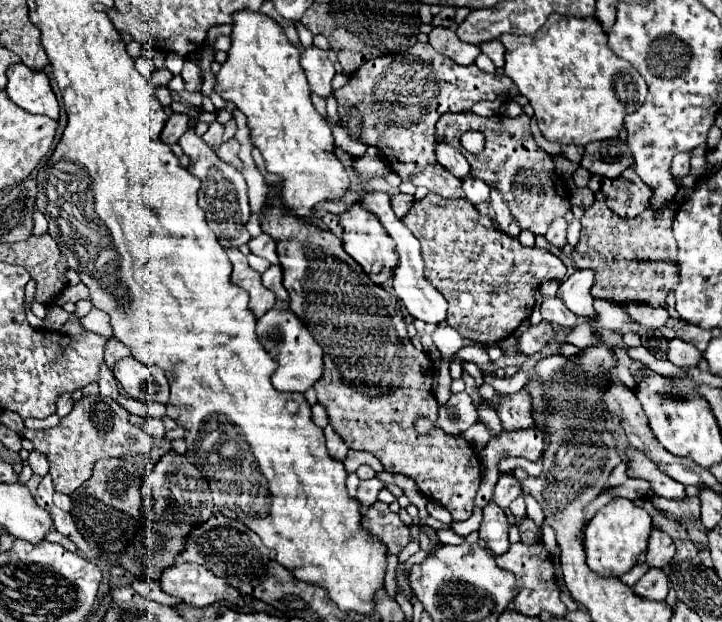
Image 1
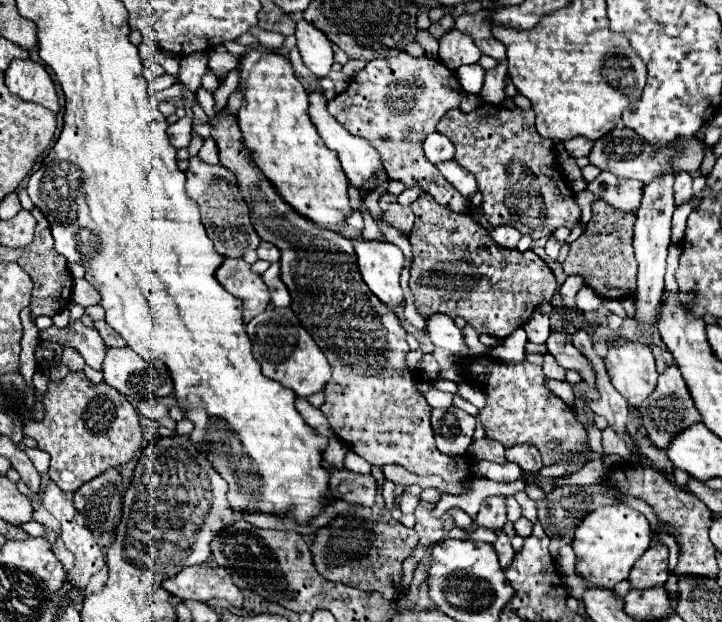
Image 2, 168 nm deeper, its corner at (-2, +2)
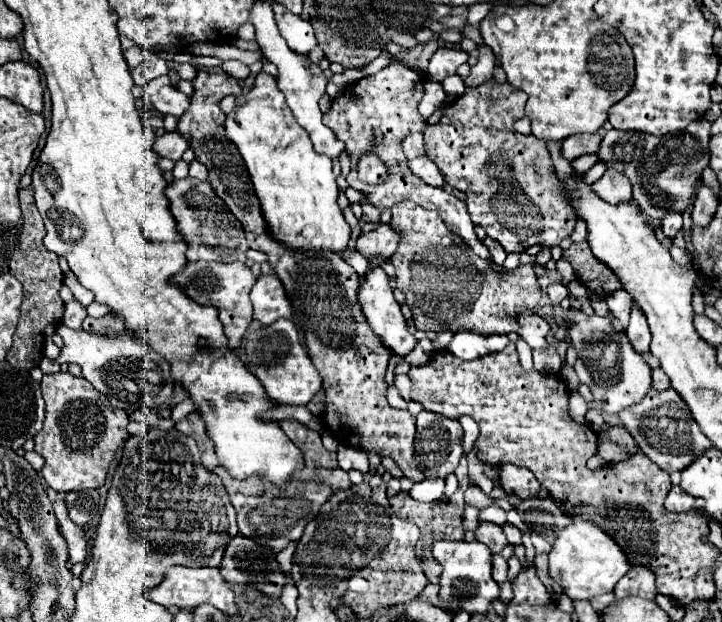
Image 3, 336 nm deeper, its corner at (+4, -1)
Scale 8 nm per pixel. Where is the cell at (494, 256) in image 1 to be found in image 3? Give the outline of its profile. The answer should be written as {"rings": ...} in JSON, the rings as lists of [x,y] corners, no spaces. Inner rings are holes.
{"rings":[[[402,201],[392,207],[392,221],[390,225],[402,233],[400,245],[396,253],[392,255],[392,263],[396,267],[396,287],[404,291],[406,303],[414,311],[414,325],[416,329],[428,331],[432,329],[432,301],[438,301],[438,317],[444,313],[444,317],[452,315],[452,325],[458,331],[472,331],[480,335],[494,335],[494,333],[510,333],[518,331],[518,315],[516,311],[536,311],[540,305],[540,299],[544,295],[538,277],[534,275],[534,265],[518,265],[514,271],[508,271],[504,267],[492,269],[490,259],[482,259],[462,241],[462,237],[454,235],[442,219],[428,209],[422,209],[410,201]]]}

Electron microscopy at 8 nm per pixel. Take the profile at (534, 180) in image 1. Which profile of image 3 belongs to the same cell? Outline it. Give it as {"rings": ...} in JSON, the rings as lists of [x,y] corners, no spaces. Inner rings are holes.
{"rings":[[[496,81],[484,83],[474,89],[466,89],[462,97],[450,103],[436,125],[428,125],[424,131],[426,155],[432,159],[446,177],[446,183],[464,191],[468,195],[466,205],[474,225],[482,225],[488,237],[500,241],[500,245],[510,251],[524,251],[530,245],[554,247],[564,237],[574,231],[574,209],[562,193],[562,183],[554,173],[550,151],[544,141],[534,135],[522,135],[514,129],[514,121],[524,117],[526,95],[508,83],[500,85]]]}

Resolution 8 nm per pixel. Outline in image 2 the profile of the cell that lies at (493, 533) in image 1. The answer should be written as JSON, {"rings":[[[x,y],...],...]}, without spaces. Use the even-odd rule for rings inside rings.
{"rings":[[[504,530],[496,532],[496,536],[498,536],[498,540],[496,540],[494,548],[496,548],[496,552],[498,552],[500,566],[502,566],[502,568],[508,568],[508,566],[512,564],[512,560],[514,560],[514,550],[512,550],[510,538],[504,534]]]}

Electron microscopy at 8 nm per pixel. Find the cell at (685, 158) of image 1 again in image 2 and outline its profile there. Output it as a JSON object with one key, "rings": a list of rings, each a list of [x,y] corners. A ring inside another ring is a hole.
{"rings":[[[688,172],[676,174],[676,182],[674,182],[674,202],[676,202],[676,206],[682,206],[682,204],[690,202],[692,196],[694,196],[692,176]]]}

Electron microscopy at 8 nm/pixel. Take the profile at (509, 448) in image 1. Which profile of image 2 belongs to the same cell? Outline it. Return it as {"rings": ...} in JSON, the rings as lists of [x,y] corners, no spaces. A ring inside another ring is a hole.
{"rings":[[[522,444],[522,446],[514,446],[514,448],[508,448],[508,450],[506,450],[506,460],[518,464],[520,470],[530,472],[530,474],[538,474],[540,468],[542,468],[540,452],[536,452],[536,448],[526,446],[526,444]]]}

